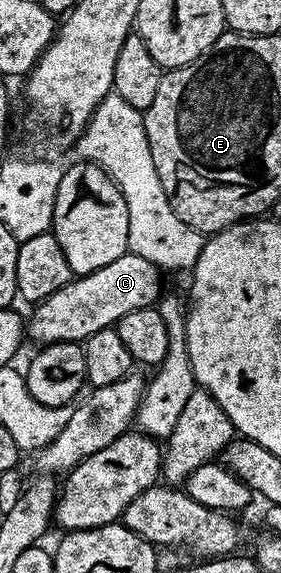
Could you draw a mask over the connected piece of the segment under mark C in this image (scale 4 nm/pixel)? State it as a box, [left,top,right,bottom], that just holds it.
[27,252,162,344]

